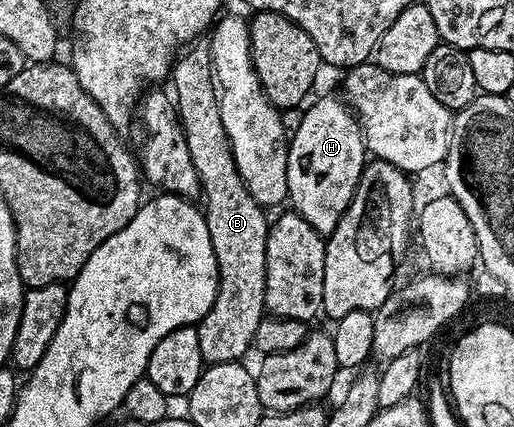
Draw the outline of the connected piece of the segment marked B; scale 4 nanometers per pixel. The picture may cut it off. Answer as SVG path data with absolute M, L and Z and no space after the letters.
M191 45L176 58L169 76L170 90L179 109L179 124L187 134L189 157L197 169L197 177L202 194L207 195L205 214L209 225L209 241L213 241L213 253L217 257L217 273L219 274L219 292L213 301L213 309L205 313L205 317L197 324L201 341L201 357L204 364L233 363L242 360L243 354L252 350L257 333L257 325L265 318L265 277L267 262L267 232L269 230L268 212L259 206L243 184L243 178L235 164L235 158L229 145L229 137L225 133L225 125L221 125L221 109L219 108L219 92L215 89L215 71L211 67L210 46Z

